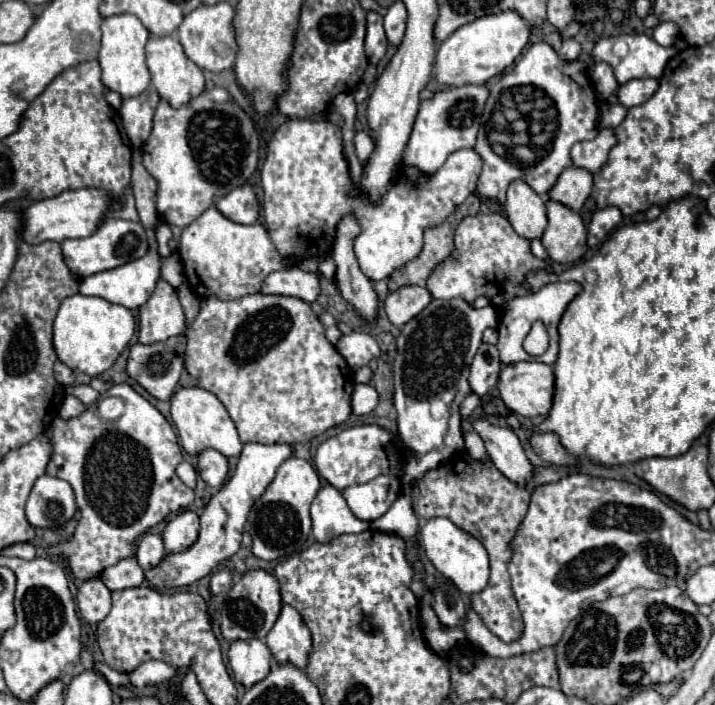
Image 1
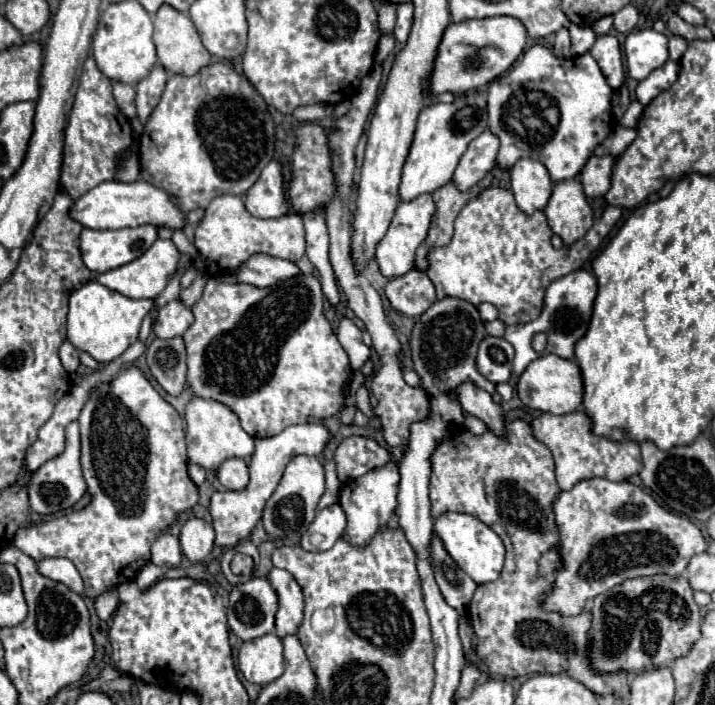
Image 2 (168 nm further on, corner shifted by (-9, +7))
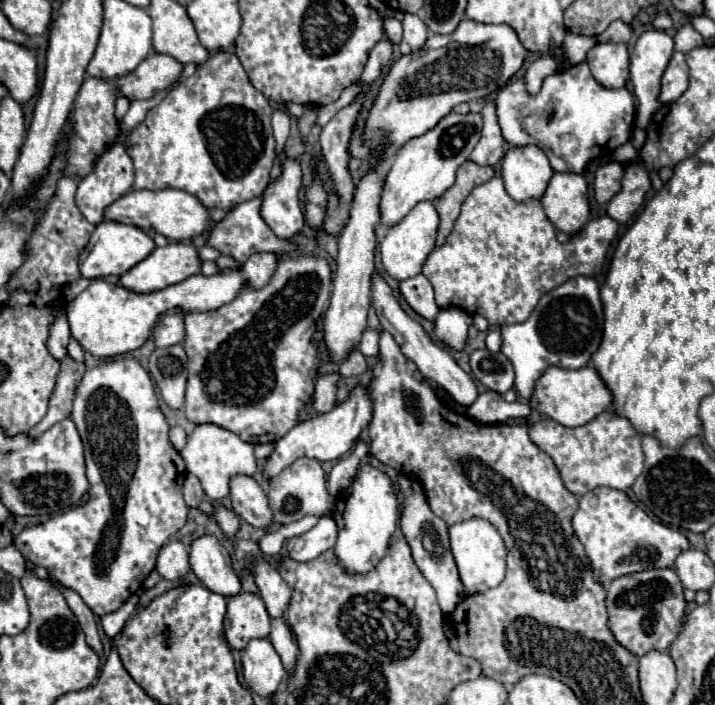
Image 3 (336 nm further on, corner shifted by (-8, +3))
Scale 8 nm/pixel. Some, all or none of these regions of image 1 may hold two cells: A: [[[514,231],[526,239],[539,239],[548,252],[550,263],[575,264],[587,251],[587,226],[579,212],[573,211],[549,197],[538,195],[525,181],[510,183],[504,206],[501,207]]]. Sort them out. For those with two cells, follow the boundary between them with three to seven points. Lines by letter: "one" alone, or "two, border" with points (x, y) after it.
A: two, border (546, 197), (544, 203), (547, 224), (539, 239)

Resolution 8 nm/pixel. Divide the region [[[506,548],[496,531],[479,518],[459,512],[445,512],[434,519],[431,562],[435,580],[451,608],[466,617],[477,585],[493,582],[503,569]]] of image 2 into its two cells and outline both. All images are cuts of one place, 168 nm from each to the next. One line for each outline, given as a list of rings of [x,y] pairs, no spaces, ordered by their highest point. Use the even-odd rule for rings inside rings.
[[[445,512],[434,519],[434,534],[441,539],[445,550],[457,566],[466,572],[477,585],[493,582],[503,569],[506,548],[496,531],[479,518],[459,512]]]
[[[433,534],[431,562],[435,580],[443,598],[451,608],[466,617],[477,584],[463,572],[445,550],[441,539]]]

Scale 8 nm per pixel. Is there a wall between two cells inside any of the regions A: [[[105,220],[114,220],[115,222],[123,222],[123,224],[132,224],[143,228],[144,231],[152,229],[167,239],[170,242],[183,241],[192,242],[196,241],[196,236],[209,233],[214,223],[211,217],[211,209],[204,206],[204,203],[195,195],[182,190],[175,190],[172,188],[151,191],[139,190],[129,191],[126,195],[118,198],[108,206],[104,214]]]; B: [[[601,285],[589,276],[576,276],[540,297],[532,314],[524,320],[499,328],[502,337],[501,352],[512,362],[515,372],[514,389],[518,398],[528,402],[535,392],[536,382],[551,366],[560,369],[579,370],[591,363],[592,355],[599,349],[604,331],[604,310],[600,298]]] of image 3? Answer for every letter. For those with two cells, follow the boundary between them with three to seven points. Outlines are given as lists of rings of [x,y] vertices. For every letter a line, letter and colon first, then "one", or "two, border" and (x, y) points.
A: one
B: one

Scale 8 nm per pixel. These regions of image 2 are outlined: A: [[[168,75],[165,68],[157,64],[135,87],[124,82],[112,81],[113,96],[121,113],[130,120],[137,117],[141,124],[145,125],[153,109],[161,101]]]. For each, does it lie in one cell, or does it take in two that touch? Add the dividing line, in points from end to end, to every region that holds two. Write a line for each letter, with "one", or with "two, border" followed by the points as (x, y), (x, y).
A: two, border (134, 87), (134, 102), (136, 116)

